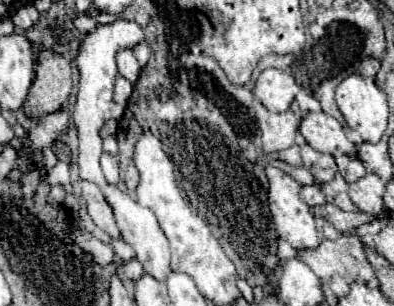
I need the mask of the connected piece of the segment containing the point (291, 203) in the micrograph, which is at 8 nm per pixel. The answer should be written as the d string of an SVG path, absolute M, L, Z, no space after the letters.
M267 165L265 167L267 177L269 177L269 209L271 209L271 217L275 223L275 231L279 237L283 237L285 241L289 241L295 249L303 249L303 247L317 247L319 245L319 235L315 229L315 217L311 215L311 207L301 199L301 185L287 175L285 171Z

